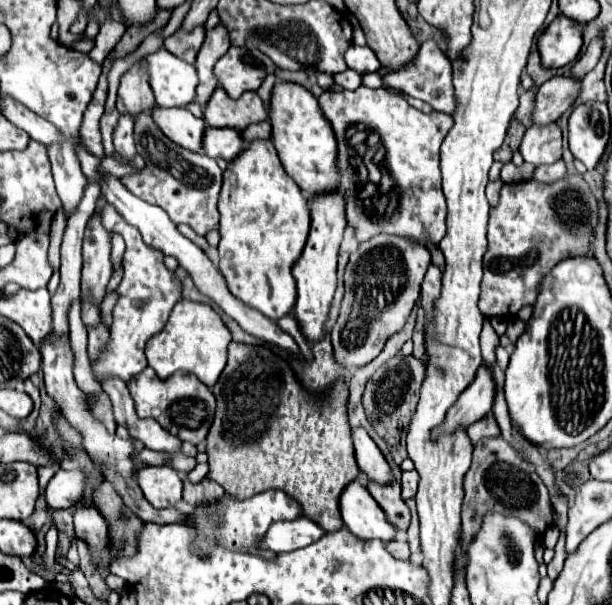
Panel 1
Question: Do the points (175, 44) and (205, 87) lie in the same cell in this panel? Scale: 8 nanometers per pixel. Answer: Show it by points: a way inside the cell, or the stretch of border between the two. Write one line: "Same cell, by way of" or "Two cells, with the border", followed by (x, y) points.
Two cells, with the border (195, 64), (198, 53), (200, 52), (200, 49), (202, 48), (202, 43), (205, 39), (205, 32)

